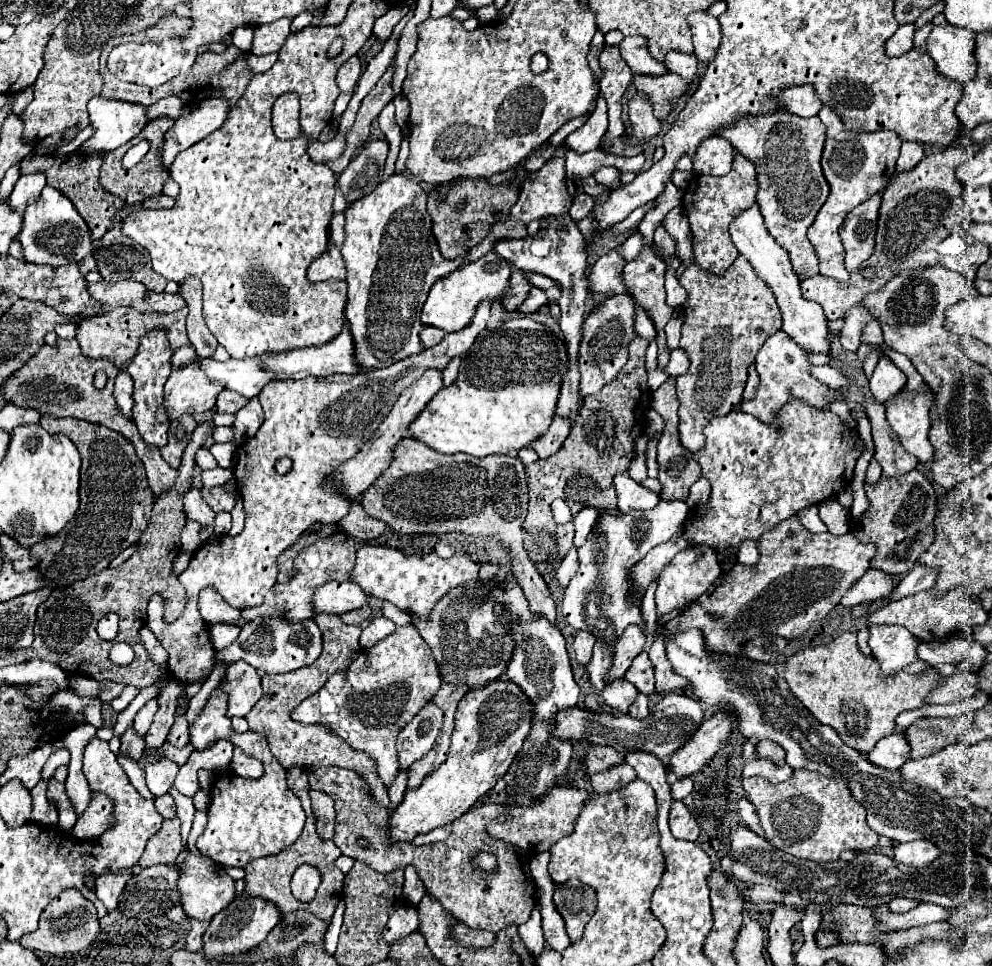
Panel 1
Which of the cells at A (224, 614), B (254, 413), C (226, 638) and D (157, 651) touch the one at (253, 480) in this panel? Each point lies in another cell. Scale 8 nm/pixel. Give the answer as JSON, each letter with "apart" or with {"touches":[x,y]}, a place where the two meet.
{"A":{"touches":[220,596]},"B":{"touches":[260,425]},"C":{"touches":[210,639]},"D":{"touches":[160,643]}}

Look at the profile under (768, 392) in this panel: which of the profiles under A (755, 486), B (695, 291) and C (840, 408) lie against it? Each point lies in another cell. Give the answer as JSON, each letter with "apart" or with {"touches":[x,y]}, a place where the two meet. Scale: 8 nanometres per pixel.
{"A":{"touches":[804,402]},"B":{"touches":[764,343]},"C":{"touches":[832,397]}}

